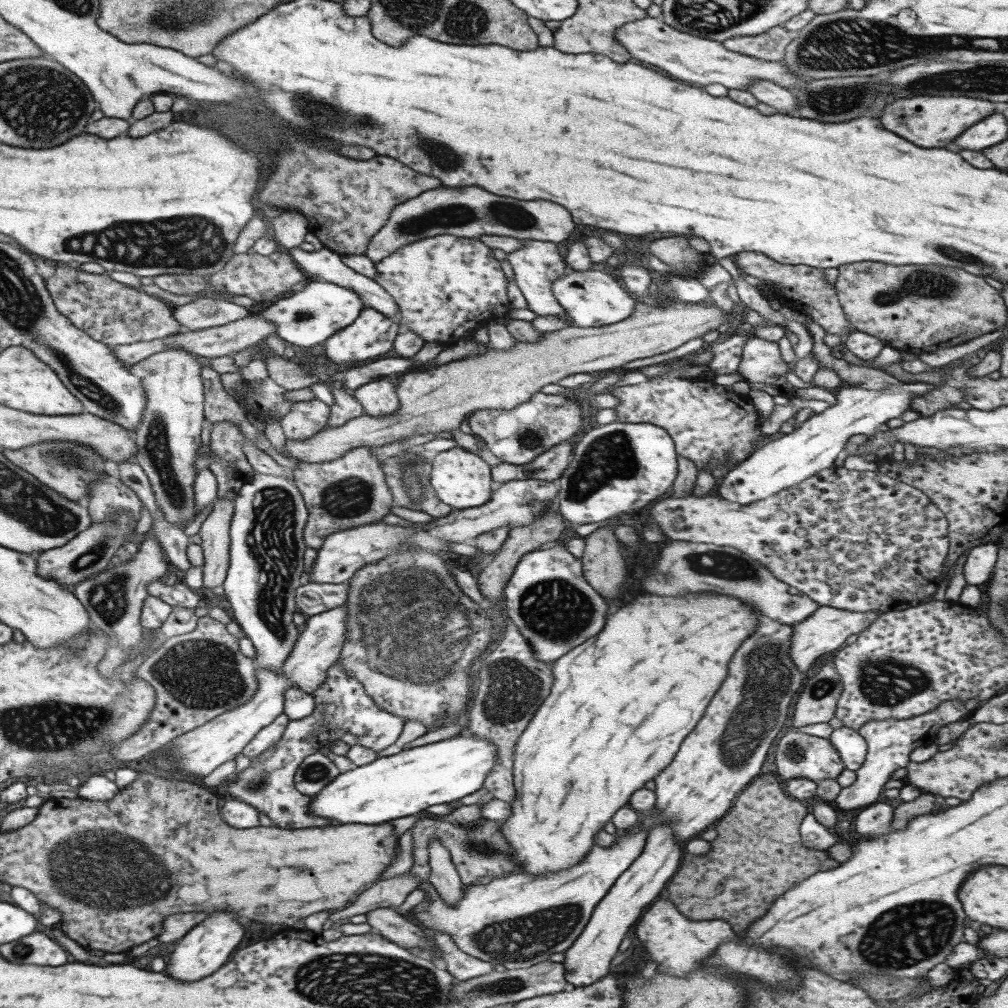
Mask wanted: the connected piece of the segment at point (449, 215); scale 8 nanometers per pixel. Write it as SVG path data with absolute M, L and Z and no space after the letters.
M476 186L440 187L395 206L386 224L370 239L365 255L377 263L406 244L444 234L474 239L482 235L500 235L558 244L566 240L572 230L574 222L570 212L546 200L512 200L494 196Z

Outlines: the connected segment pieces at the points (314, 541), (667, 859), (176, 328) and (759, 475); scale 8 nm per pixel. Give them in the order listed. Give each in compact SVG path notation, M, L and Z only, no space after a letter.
M368 450L349 452L330 462L298 463L293 460L289 465L294 472L293 482L308 510L303 539L310 548L322 548L323 540L332 532L380 523L390 513L390 508L396 506L381 464Z
M670 824L666 826L654 826L648 832L646 846L642 854L630 865L627 872L624 872L610 891L600 900L598 906L594 907L590 921L582 930L581 935L564 952L564 961L561 962L566 968L566 982L573 987L590 986L602 980L610 972L612 958L618 952L620 942L624 940L628 928L640 918L640 912L652 904L652 901L662 892L662 889L677 872L678 865L682 862L685 850L681 842L676 840L674 830Z
M66 264L60 266L62 268L56 268L56 272L45 279L46 288L60 313L94 340L118 346L151 341L188 330L174 318L170 306L158 297L113 280L108 272L94 274Z
M919 382L892 385L882 390L866 390L854 386L839 388L834 392L837 400L835 406L820 414L814 414L812 418L800 424L799 428L781 438L772 438L770 443L758 448L748 459L723 472L720 478L724 480L718 492L730 502L746 505L777 495L786 488L796 487L818 472L835 466L835 460L851 436L876 434L882 424L887 424L894 418L902 419L904 412L913 410L915 399L928 395L936 388L936 385Z

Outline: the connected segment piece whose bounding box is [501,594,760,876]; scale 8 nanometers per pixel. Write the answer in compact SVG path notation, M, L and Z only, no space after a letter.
M690 594L682 598L674 596L638 596L630 604L622 606L618 612L610 614L606 618L606 626L594 640L586 640L576 648L561 656L558 661L551 664L554 682L550 694L542 701L534 716L530 719L528 726L520 735L514 748L513 756L513 781L516 787L516 798L510 802L510 816L501 824L501 831L504 837L510 840L510 844L516 848L516 856L520 860L520 868L530 872L531 876L554 874L574 866L590 848L594 847L594 834L602 830L602 826L612 818L618 809L627 806L630 797L639 788L645 786L648 780L652 780L658 772L662 772L672 759L676 756L682 744L682 740L694 730L698 720L704 716L706 706L710 704L712 696L720 688L720 684L728 676L728 664L734 656L734 652L740 648L740 644L750 638L756 632L756 626L760 622L758 608L730 596L722 594Z

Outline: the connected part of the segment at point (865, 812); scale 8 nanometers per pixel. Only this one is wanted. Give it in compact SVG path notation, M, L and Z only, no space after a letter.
M879 801L868 805L868 808L864 807L854 822L856 832L868 838L888 832L892 822L892 812L894 808L890 804Z

